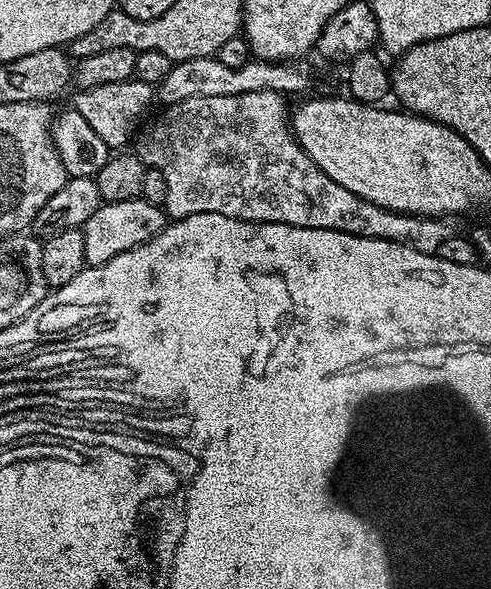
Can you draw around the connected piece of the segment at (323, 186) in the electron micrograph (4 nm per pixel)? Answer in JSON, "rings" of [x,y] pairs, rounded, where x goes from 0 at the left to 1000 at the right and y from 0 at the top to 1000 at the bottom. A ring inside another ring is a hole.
{"rings":[[[536,153],[534,156],[493,156],[485,163],[403,163],[328,185],[328,194],[283,222],[273,241],[273,258],[291,272],[295,282],[330,292],[330,299],[338,306],[338,340],[332,355],[338,358],[340,368],[356,374],[395,367],[403,360],[444,360],[452,367],[468,367],[503,377],[564,377],[615,387],[664,387],[721,401],[794,407],[843,421],[843,428],[862,431],[888,431],[894,426],[900,407],[908,407],[916,396],[916,385],[910,384],[914,379],[906,372],[857,370],[853,363],[807,363],[800,357],[788,357],[770,346],[754,346],[745,340],[737,340],[737,333],[721,333],[721,326],[705,326],[705,319],[697,319],[697,312],[680,312],[680,306],[672,306],[672,299],[664,299],[664,292],[656,292],[656,285],[648,285],[648,278],[640,278],[640,272],[631,272],[631,265],[623,265],[619,253],[603,241],[591,212],[591,180],[587,183],[578,173],[585,173],[580,161]]]}

